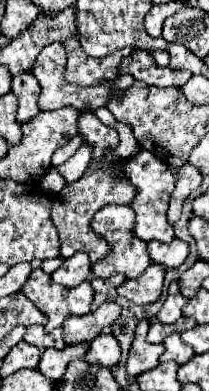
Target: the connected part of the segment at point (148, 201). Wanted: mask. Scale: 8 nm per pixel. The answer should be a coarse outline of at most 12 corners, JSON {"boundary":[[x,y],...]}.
{"boundary":[[147,150],[127,160],[137,188],[133,232],[171,242],[167,222],[175,176]]}

